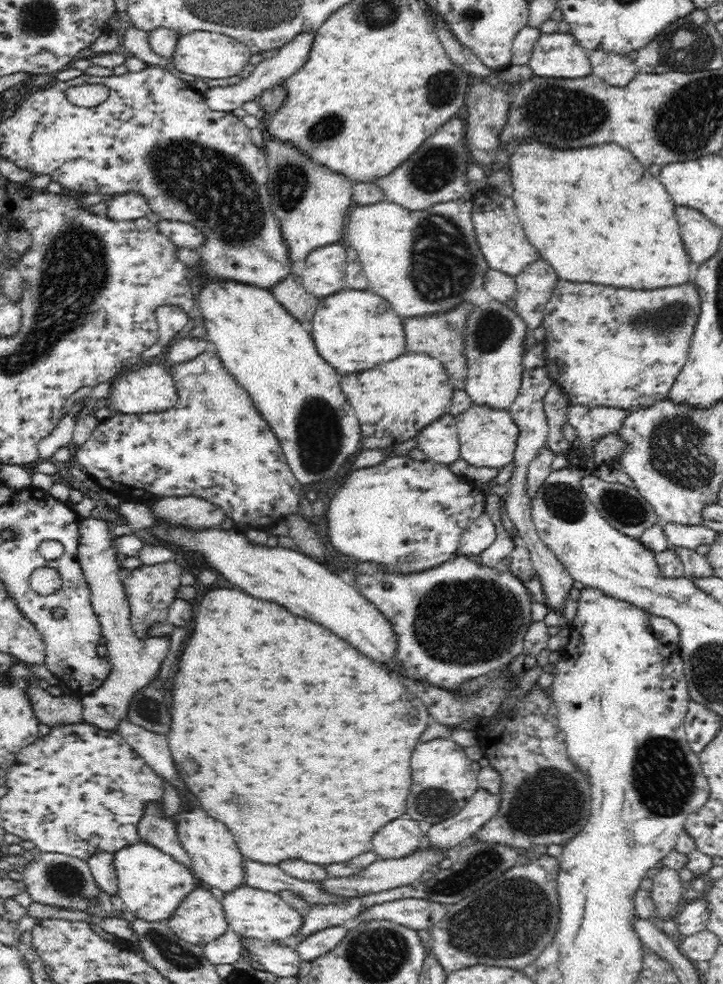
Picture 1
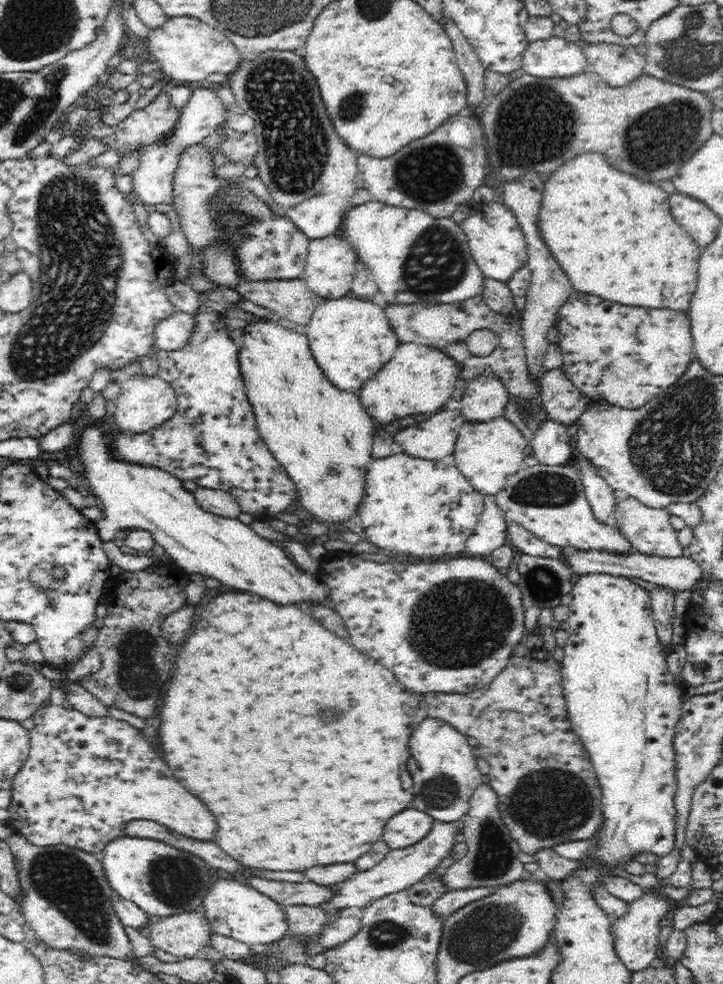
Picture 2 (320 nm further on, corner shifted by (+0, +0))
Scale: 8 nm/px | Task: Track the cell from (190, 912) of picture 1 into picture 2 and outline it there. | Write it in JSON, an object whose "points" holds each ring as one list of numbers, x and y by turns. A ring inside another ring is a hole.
{"points":[[201,910,161,917,149,930,151,945,179,960,197,957,212,933]]}

